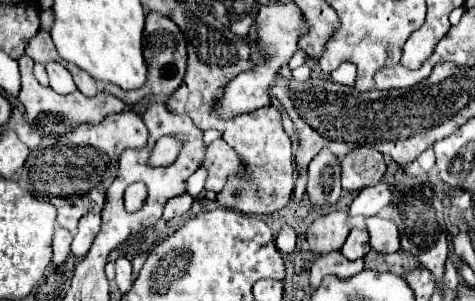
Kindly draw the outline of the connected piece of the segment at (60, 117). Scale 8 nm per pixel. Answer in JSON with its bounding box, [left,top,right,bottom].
[17,55,125,137]

